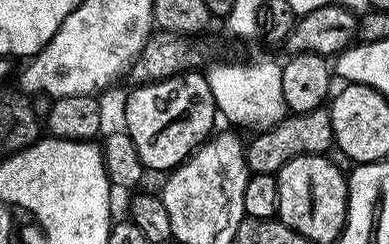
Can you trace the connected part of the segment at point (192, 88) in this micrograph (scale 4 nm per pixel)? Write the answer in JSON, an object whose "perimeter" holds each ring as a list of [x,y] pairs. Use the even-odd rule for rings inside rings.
{"perimeter":[[[199,72],[175,74],[160,82],[136,85],[134,89],[123,106],[122,125],[133,144],[137,144],[137,156],[141,156],[148,171],[174,170],[186,162],[216,129],[213,92],[206,77]]]}

